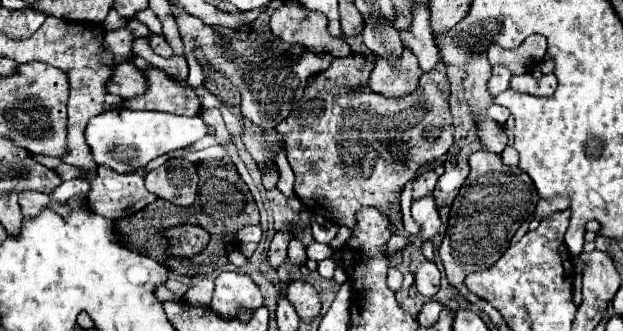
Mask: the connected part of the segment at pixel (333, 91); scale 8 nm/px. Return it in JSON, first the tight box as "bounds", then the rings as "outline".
{"bounds":[276,54,452,228],"outline":[[[350,54],[345,58],[334,58],[330,67],[312,76],[306,85],[306,126],[300,112],[290,112],[276,130],[284,136],[288,162],[294,170],[294,194],[312,212],[328,218],[334,224],[356,228],[356,212],[360,208],[378,208],[390,222],[400,210],[400,196],[404,186],[418,176],[422,168],[436,162],[452,146],[452,114],[448,108],[448,78],[446,68],[424,72],[414,94],[406,98],[386,98],[370,90],[370,72],[376,60],[364,54]]]}

